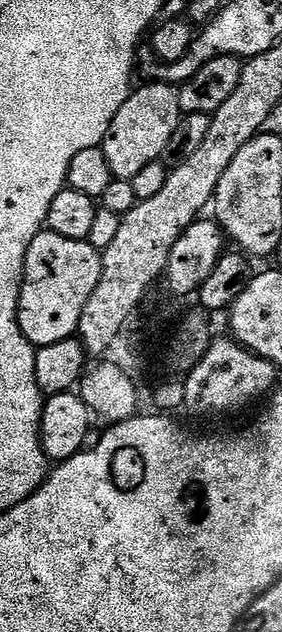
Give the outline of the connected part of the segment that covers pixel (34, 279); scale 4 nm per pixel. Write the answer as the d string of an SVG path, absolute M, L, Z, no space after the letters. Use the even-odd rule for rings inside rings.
M41 230L27 249L17 306L17 320L27 341L38 348L74 338L83 309L87 301L91 301L91 293L95 293L100 276L101 252L86 240L59 237L54 231Z

